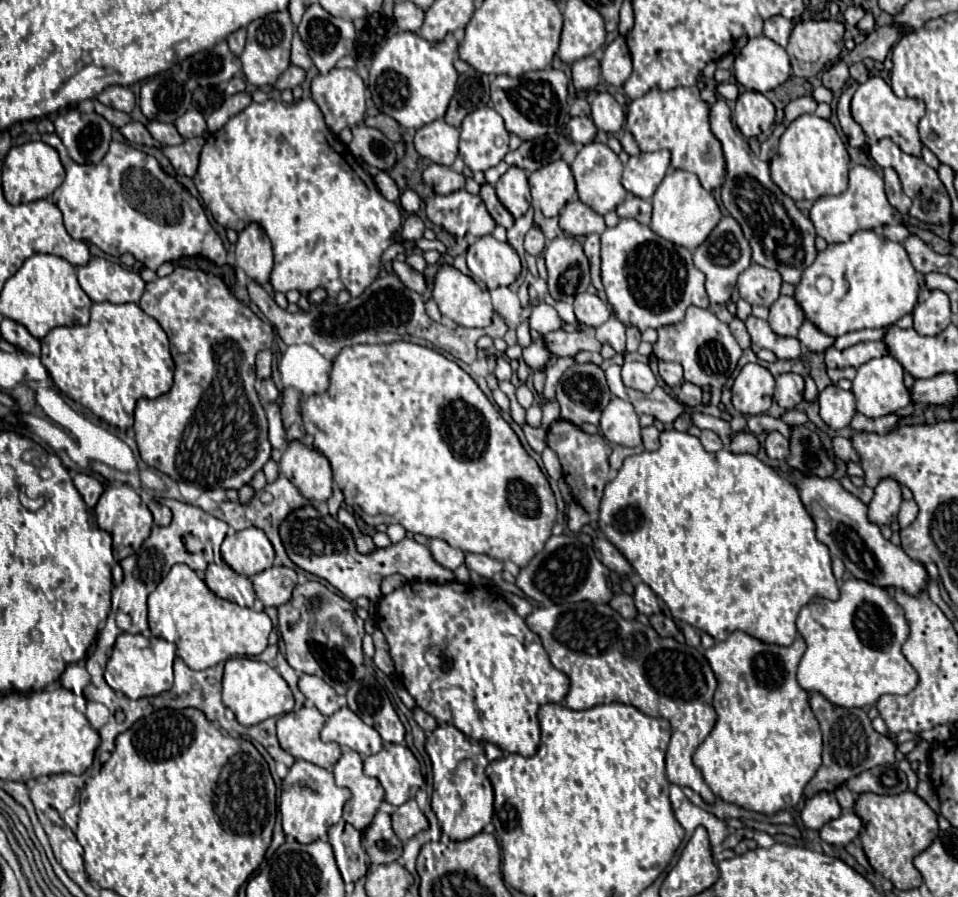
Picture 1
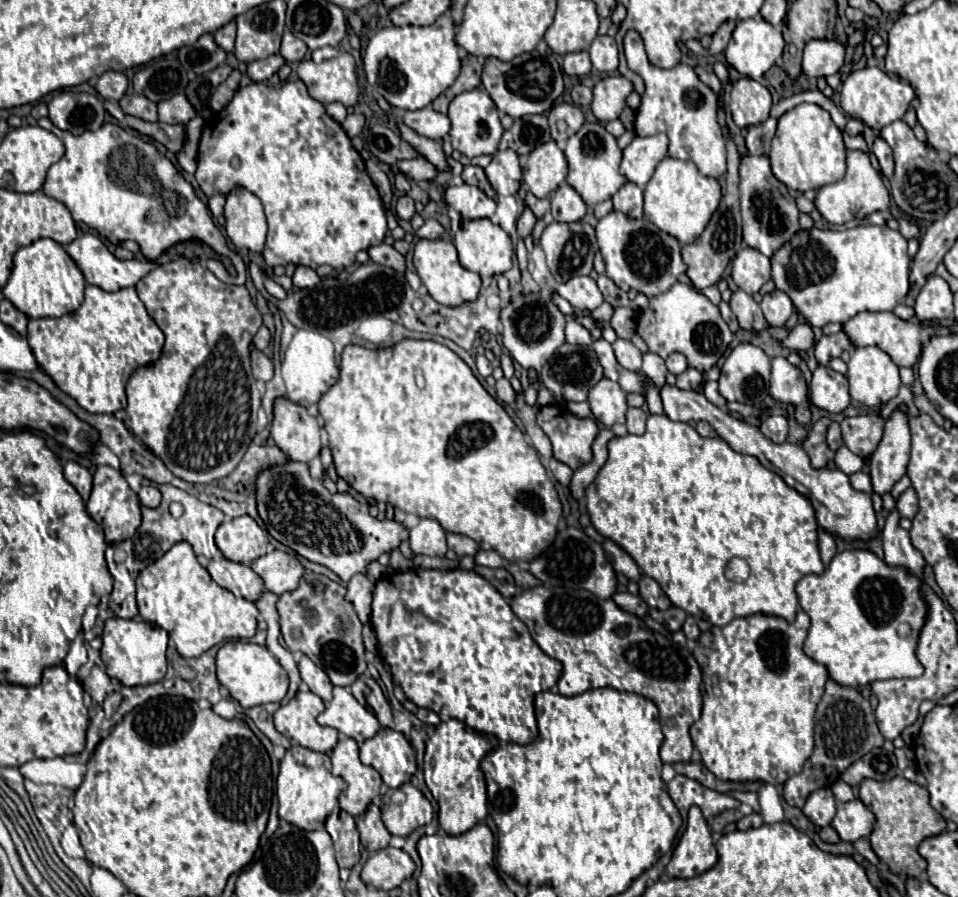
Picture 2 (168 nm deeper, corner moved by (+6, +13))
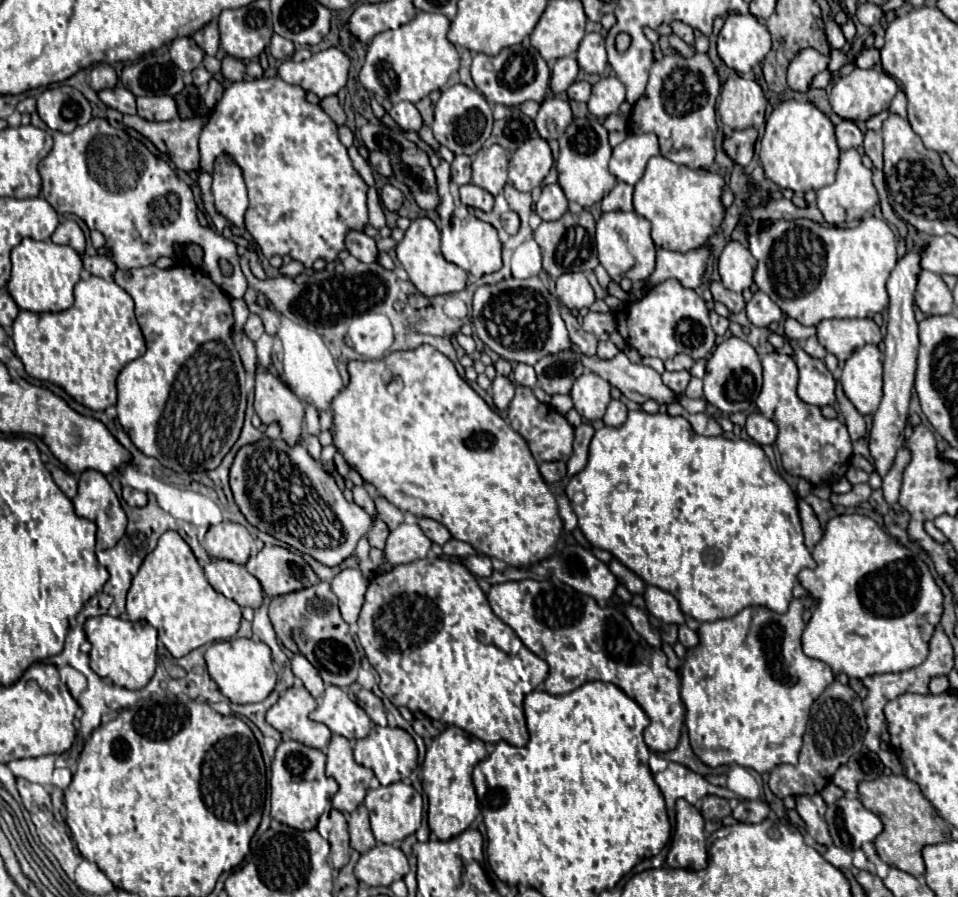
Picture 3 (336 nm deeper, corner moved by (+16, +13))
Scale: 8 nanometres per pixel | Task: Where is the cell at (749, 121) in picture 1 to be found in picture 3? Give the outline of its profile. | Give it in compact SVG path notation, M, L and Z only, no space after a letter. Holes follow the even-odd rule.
M730 76L722 84L718 114L732 130L758 128L764 124L766 104L764 92L756 80Z

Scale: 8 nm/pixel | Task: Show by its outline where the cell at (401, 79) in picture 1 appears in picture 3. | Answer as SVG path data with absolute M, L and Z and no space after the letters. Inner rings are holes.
M420 12L412 22L400 26L398 30L386 30L376 34L368 44L366 58L358 74L360 84L368 92L388 98L392 104L404 100L416 104L432 90L444 88L450 76L460 66L456 46L450 44L446 38L448 28L450 20L444 14Z

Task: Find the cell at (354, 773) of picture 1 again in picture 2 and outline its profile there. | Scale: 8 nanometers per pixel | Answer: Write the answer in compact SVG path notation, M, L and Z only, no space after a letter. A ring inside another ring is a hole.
M342 738L330 754L332 774L346 780L348 788L340 798L340 808L352 816L360 816L372 798L380 792L382 778L372 766L364 766L358 758L356 740Z

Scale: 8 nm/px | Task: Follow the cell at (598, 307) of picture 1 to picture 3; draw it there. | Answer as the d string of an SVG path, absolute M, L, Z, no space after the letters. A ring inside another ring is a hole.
M584 272L578 274L564 274L556 280L556 296L558 300L570 308L570 310L578 310L578 308L588 308L594 302L594 290L588 284Z

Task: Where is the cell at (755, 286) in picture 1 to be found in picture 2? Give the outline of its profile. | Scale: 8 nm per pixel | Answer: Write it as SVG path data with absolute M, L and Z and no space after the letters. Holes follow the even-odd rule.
M742 248L732 260L732 280L748 294L756 294L770 280L770 258L754 248Z

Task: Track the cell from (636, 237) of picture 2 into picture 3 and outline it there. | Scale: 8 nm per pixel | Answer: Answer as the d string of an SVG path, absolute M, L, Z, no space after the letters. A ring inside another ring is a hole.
M604 212L596 222L596 248L600 264L614 282L622 278L644 282L656 268L656 246L650 238L650 224L636 212Z

